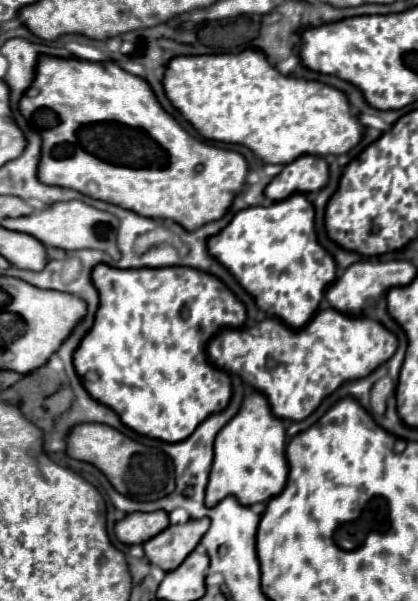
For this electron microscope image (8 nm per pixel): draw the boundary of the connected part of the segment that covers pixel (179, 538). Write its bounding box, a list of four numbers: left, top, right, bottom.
[143,518,207,572]

